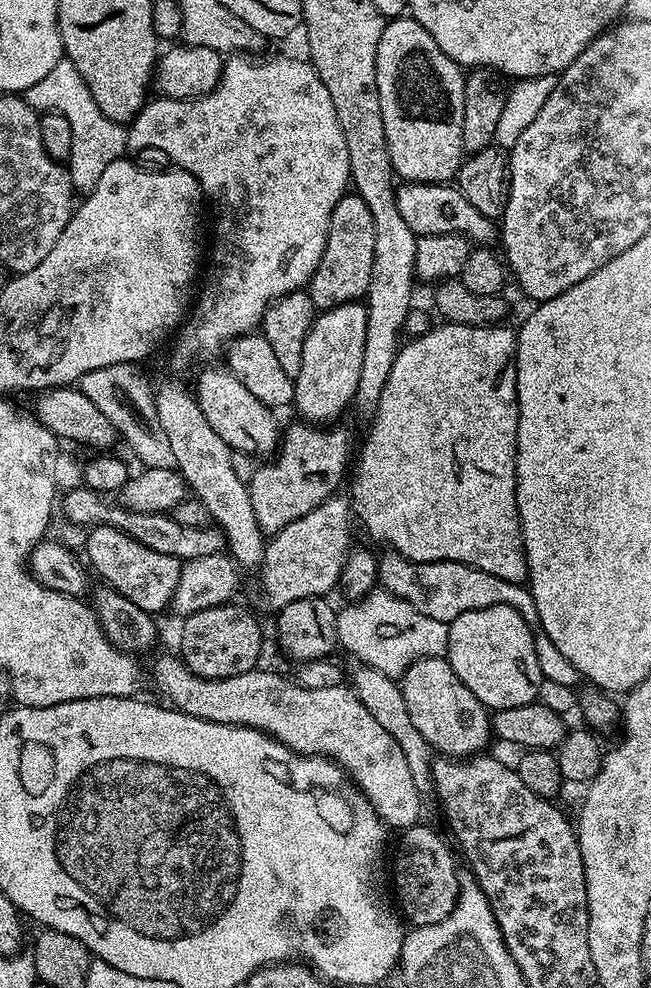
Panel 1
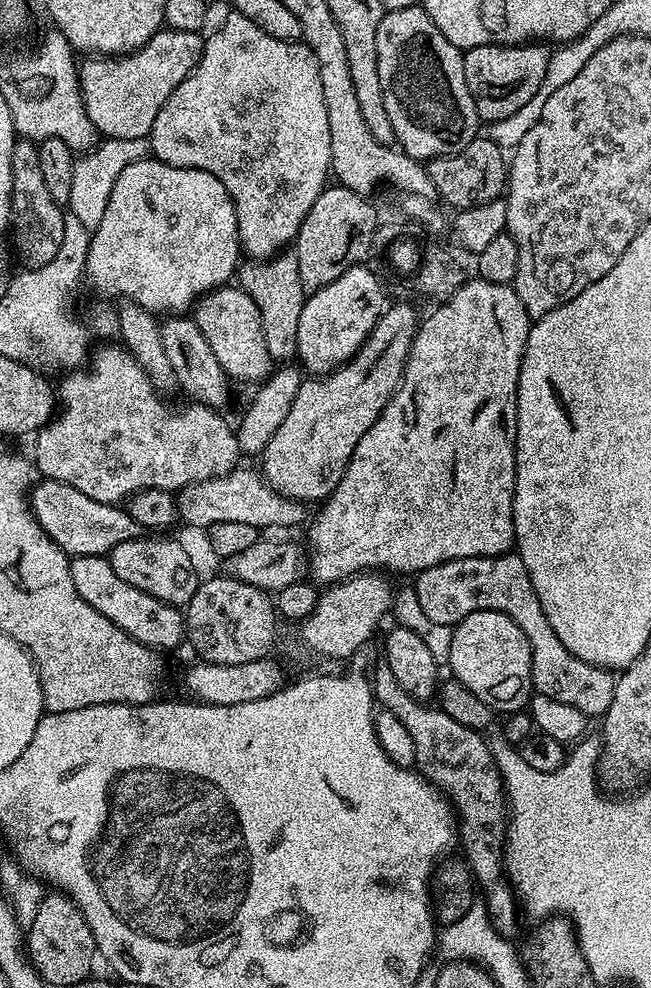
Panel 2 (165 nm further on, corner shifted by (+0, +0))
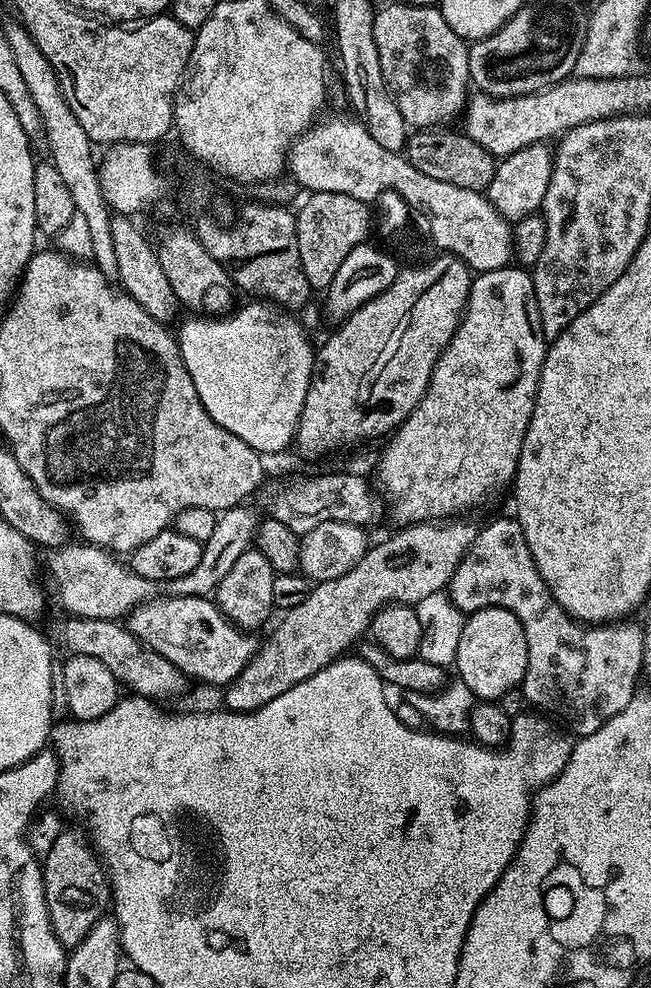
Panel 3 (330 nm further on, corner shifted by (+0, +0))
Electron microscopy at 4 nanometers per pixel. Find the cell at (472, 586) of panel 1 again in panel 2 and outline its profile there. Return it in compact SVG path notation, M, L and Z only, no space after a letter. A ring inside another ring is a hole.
M519 554L451 560L428 568L415 580L418 602L422 602L422 610L426 610L426 618L430 618L430 622L455 626L475 612L506 614L528 635L532 651L533 689L539 695L554 698L554 702L566 702L566 706L582 710L586 717L603 717L610 706L610 698L614 698L616 676L607 668L582 662L582 658L570 654L570 650L558 642L554 626L550 626L550 622L546 622L546 614L542 614L542 602L538 602L538 594L534 594L530 574Z

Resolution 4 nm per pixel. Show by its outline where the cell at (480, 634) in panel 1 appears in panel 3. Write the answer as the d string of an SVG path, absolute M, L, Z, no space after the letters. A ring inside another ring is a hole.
M483 608L465 619L454 671L459 680L470 686L477 701L496 702L508 692L519 689L523 685L527 665L526 634L522 630L522 622L518 622L510 610Z

